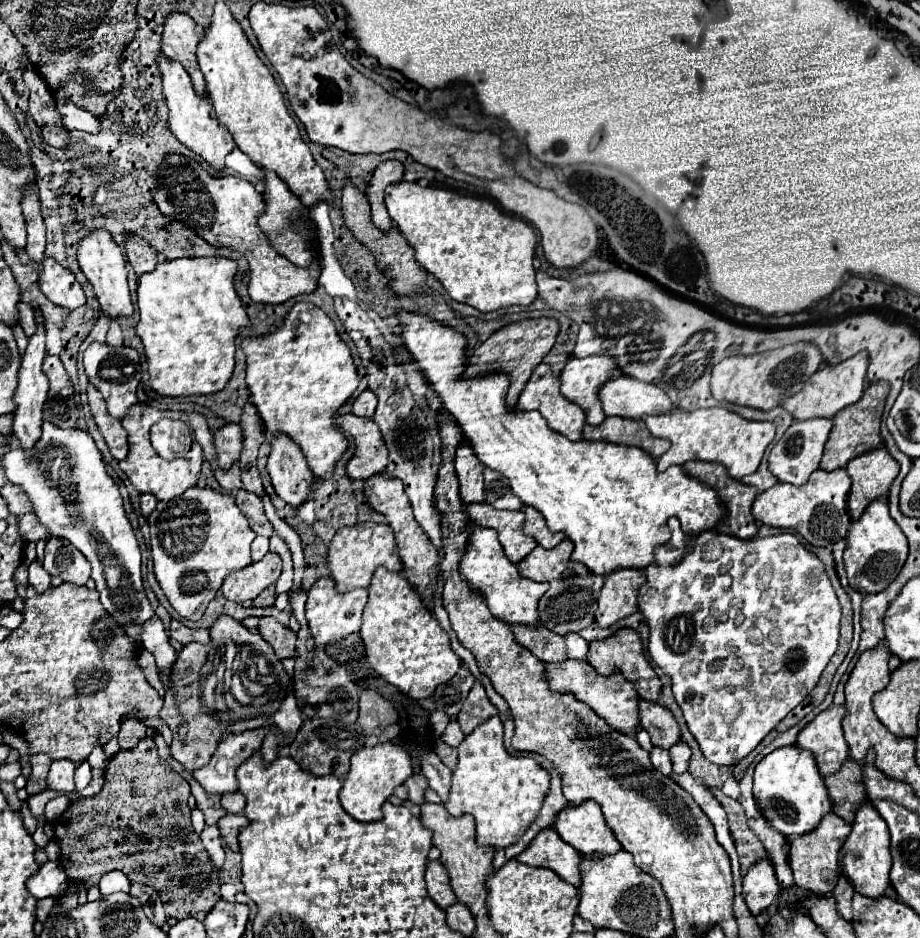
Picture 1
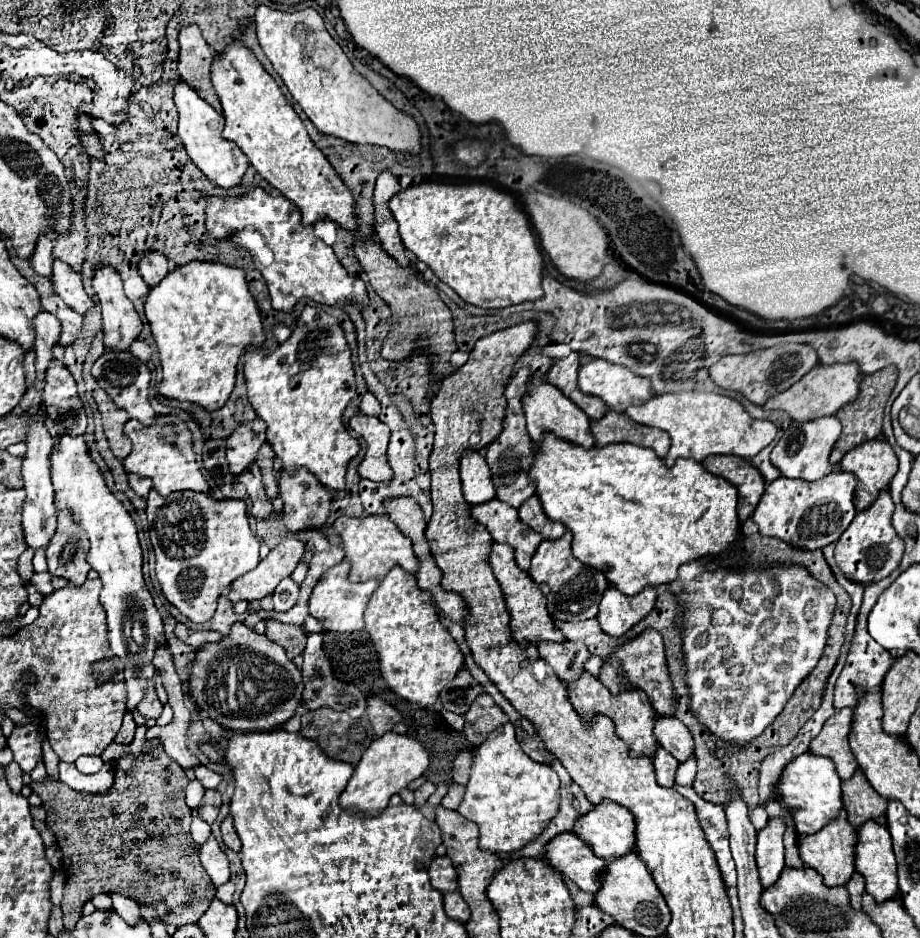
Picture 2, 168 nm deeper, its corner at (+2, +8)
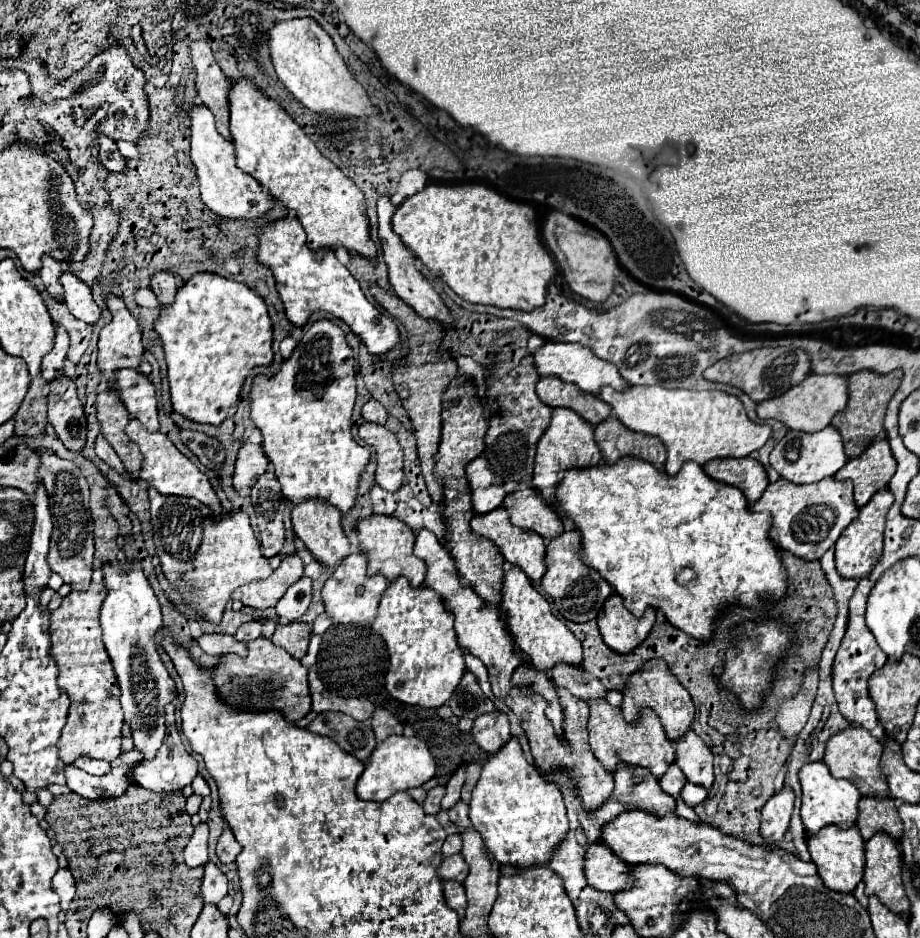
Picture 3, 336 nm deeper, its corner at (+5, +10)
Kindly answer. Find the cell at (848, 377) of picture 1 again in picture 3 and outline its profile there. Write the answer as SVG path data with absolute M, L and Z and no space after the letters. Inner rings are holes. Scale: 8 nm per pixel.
M810 373L800 385L788 389L784 395L760 401L756 413L758 413L760 419L776 419L776 421L784 423L792 431L816 433L816 431L820 431L820 429L830 425L832 417L846 407L846 401L848 401L846 377Z

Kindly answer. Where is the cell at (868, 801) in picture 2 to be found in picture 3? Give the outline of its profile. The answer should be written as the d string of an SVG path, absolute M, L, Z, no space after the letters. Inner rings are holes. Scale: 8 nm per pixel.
M862 797L860 799L860 817L858 817L858 831L864 841L868 841L872 835L888 833L896 841L900 841L904 825L900 821L898 809L892 799L872 799L872 797Z

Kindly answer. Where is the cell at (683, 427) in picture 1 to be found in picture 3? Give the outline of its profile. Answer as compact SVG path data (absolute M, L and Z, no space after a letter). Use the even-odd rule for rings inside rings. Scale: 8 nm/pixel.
M632 385L626 391L604 387L598 395L614 409L614 415L636 433L658 437L668 453L666 473L676 475L686 461L704 465L718 457L744 457L760 449L770 437L770 425L756 425L746 417L738 397L722 391L666 389L660 385Z

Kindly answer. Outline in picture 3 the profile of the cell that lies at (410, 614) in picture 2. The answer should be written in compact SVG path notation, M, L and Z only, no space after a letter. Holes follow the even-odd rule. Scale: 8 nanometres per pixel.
M400 577L384 591L372 629L386 641L388 647L388 693L406 705L418 705L426 709L446 705L466 667L464 653L454 631L452 613L448 613L442 597L430 587L412 589L410 583Z

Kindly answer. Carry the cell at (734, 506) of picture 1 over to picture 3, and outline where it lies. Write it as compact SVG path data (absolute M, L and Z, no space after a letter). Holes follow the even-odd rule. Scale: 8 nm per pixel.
M742 457L742 459L712 459L704 465L704 471L708 477L732 485L740 489L748 503L756 503L764 489L768 487L768 477L764 467L752 459L752 457Z

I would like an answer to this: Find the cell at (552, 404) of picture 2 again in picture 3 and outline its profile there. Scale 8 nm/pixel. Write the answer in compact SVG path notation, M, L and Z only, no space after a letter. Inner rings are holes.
M554 409L552 411L552 423L546 429L546 433L542 435L540 443L538 443L532 489L536 493L540 493L544 503L550 505L558 513L558 517L566 517L558 509L558 501L556 501L556 485L560 485L560 481L562 481L562 475L558 475L558 473L574 469L574 467L576 469L578 467L594 467L594 465L600 465L600 461L602 461L602 455L600 455L600 449L598 449L598 445L594 441L594 427L590 427L572 409Z

